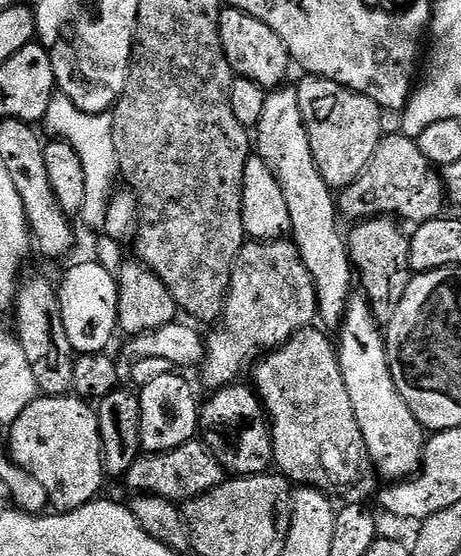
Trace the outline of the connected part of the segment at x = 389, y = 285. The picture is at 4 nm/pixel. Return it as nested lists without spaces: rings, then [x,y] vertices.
[[[385,215],[358,220],[353,225],[354,229],[348,230],[346,238],[349,259],[354,270],[359,272],[360,288],[362,285],[362,292],[369,302],[373,317],[381,325],[389,323],[413,276],[410,267],[409,237],[396,224],[401,226],[396,220]]]

